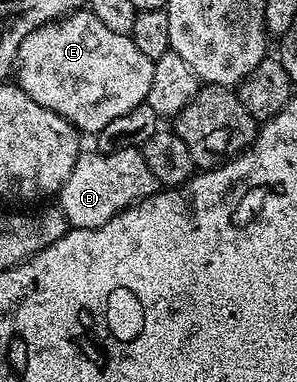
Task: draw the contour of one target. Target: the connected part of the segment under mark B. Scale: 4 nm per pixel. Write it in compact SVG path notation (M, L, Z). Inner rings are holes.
M138 149L118 150L112 154L90 153L80 153L73 172L69 172L69 180L65 180L57 195L57 205L67 218L68 227L97 228L160 189Z

